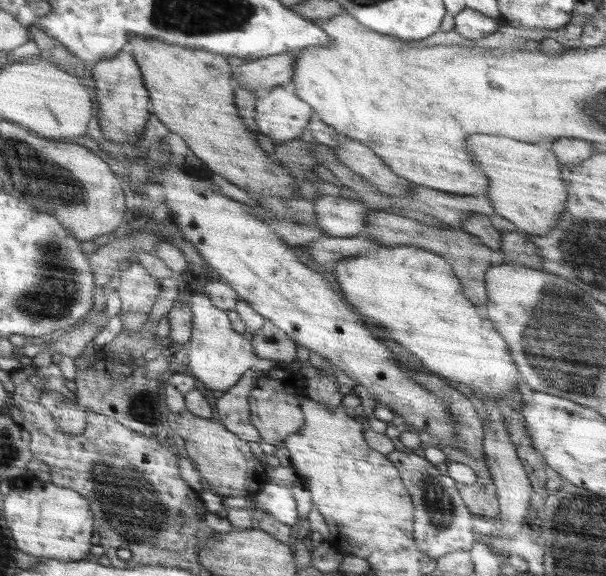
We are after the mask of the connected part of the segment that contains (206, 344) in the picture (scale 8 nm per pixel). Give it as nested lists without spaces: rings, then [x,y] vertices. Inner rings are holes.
[[[190,292],[188,298],[188,307],[193,314],[193,327],[183,359],[193,377],[204,383],[208,389],[226,392],[253,371],[265,372],[278,367],[278,362],[256,356],[251,341],[231,327],[227,310],[212,304],[206,293]]]

